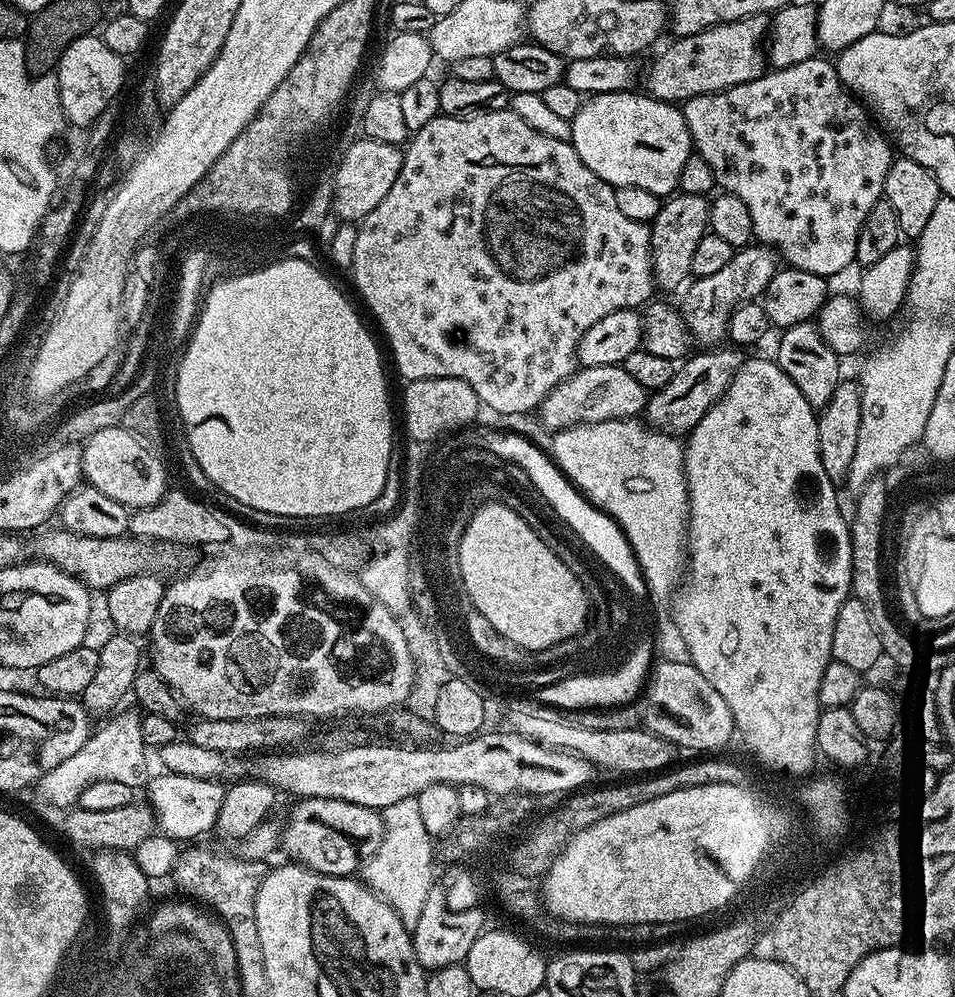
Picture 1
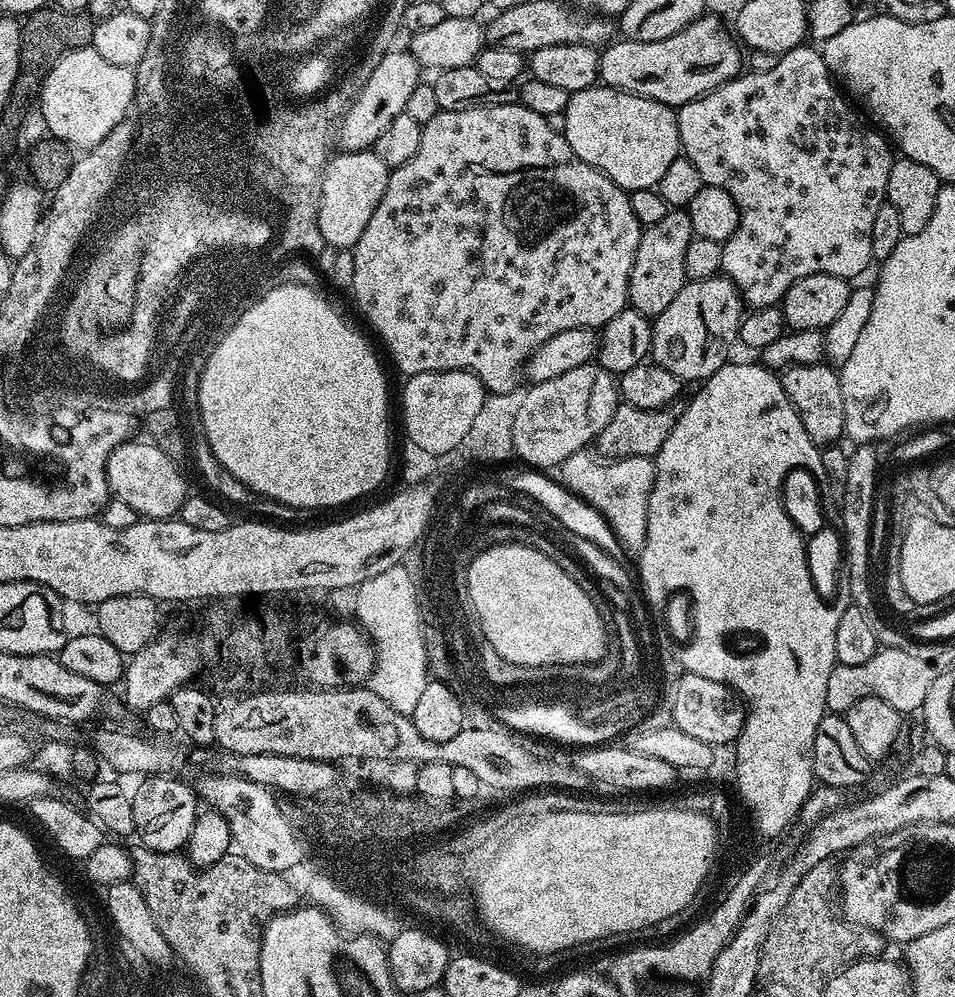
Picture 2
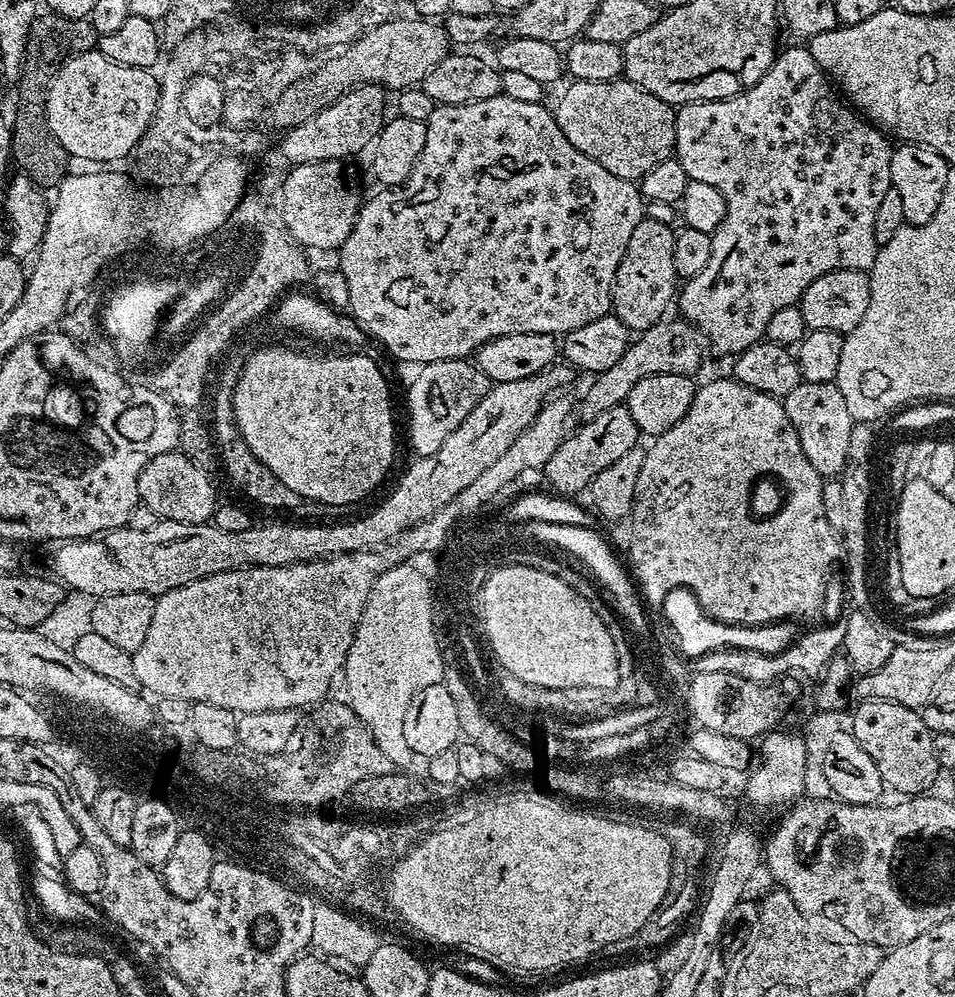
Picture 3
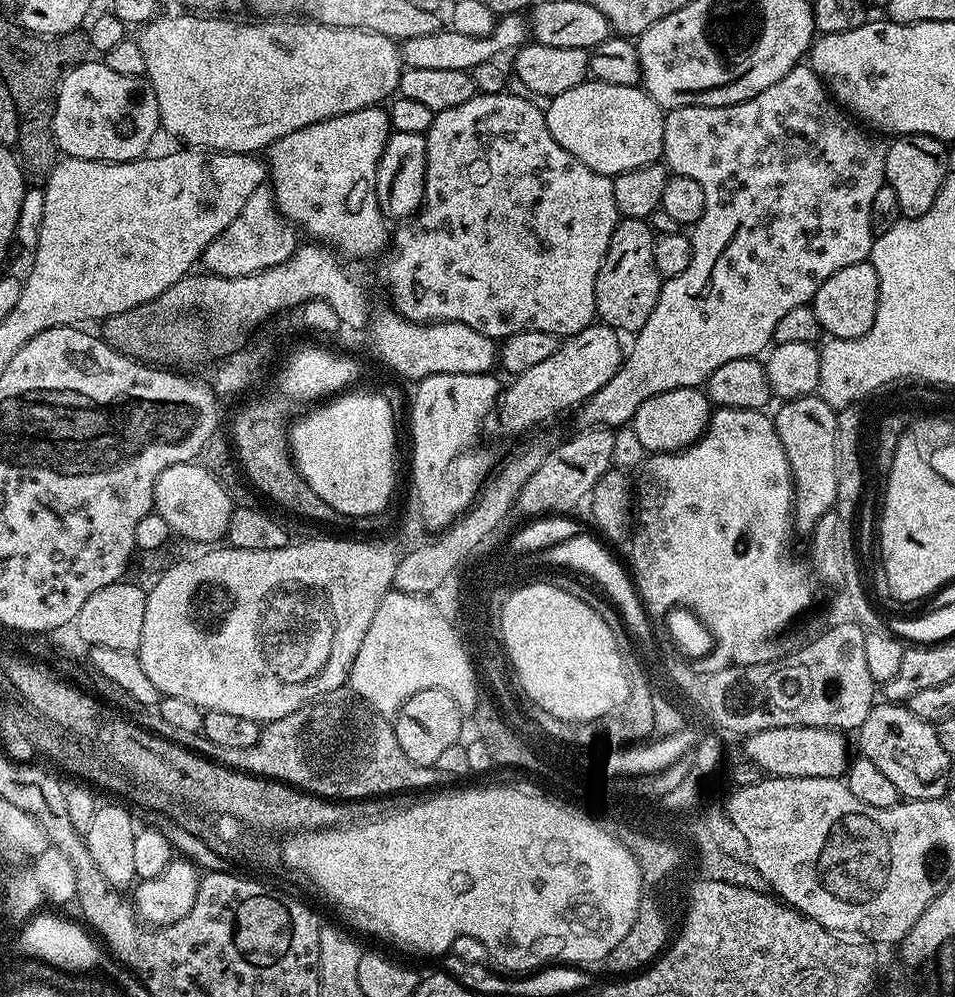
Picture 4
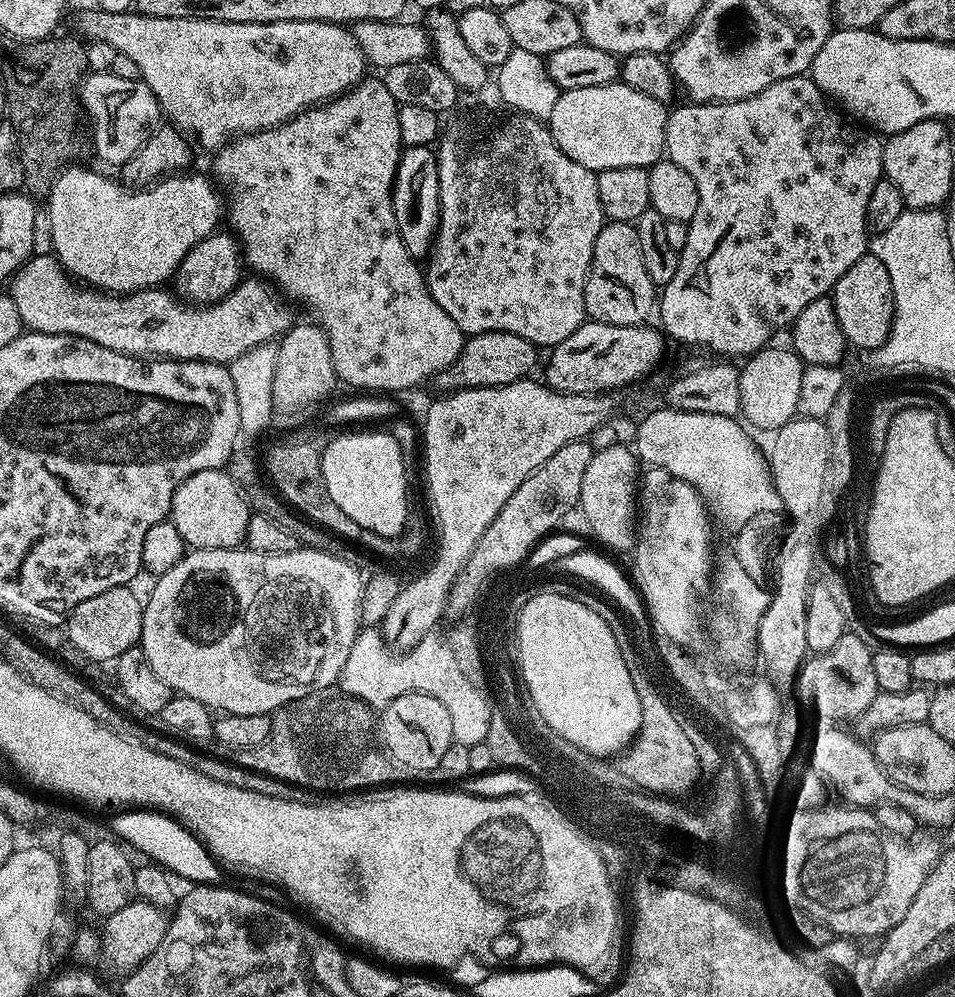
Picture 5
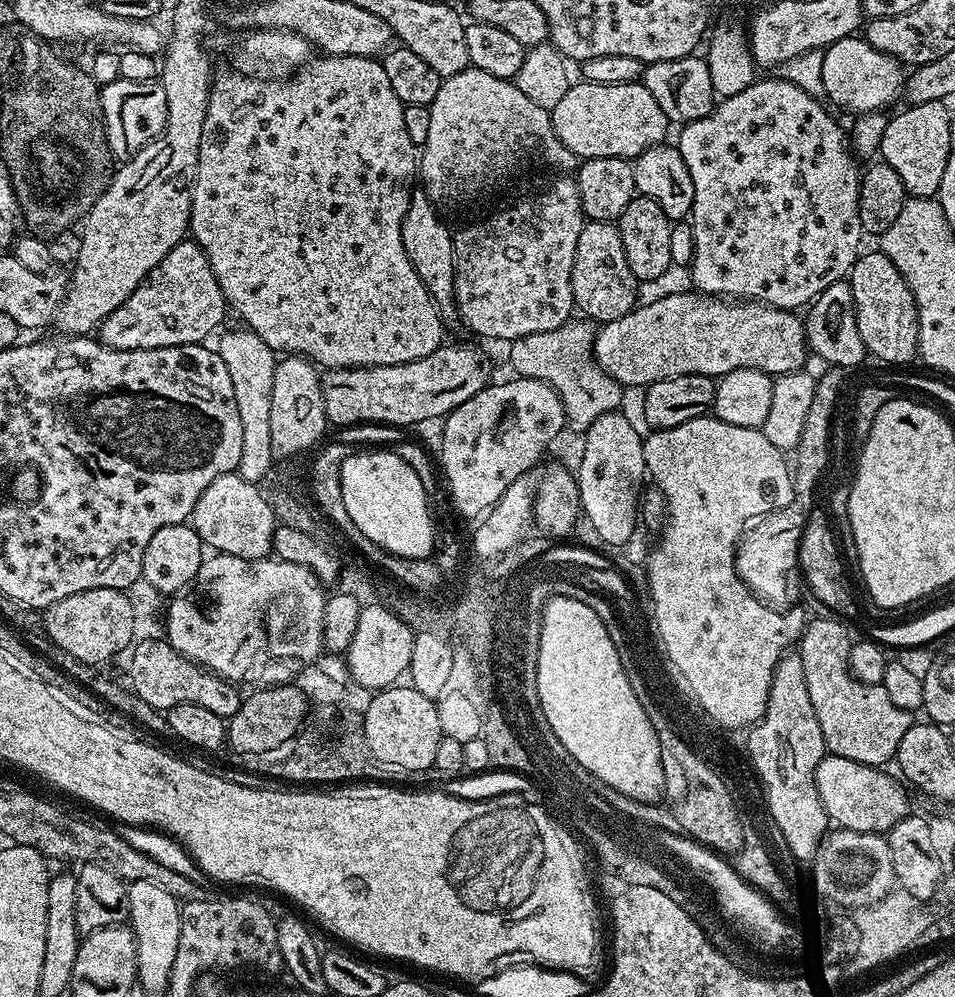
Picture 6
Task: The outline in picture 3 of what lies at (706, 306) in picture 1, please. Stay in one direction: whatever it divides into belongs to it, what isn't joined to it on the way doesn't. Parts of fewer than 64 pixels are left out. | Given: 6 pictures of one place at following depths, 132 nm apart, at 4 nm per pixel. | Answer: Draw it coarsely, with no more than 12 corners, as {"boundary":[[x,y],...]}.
{"boundary":[[665,318],[595,373],[581,421],[621,407],[642,378],[700,368],[693,325]]}

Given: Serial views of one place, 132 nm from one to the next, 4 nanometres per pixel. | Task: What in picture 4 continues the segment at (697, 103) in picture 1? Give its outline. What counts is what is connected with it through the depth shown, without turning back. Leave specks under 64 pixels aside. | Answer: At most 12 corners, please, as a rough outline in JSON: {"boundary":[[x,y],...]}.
{"boundary":[[797,66],[664,118],[702,186],[581,425],[756,358],[871,257],[885,145]]}

